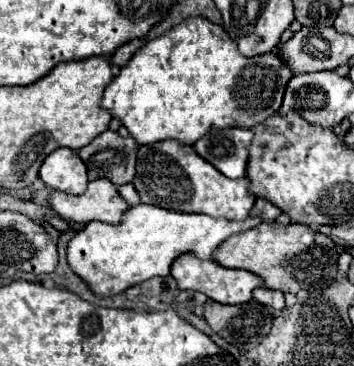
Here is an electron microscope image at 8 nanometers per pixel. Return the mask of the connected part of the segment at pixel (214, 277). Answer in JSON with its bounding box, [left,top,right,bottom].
[170,253,262,305]

